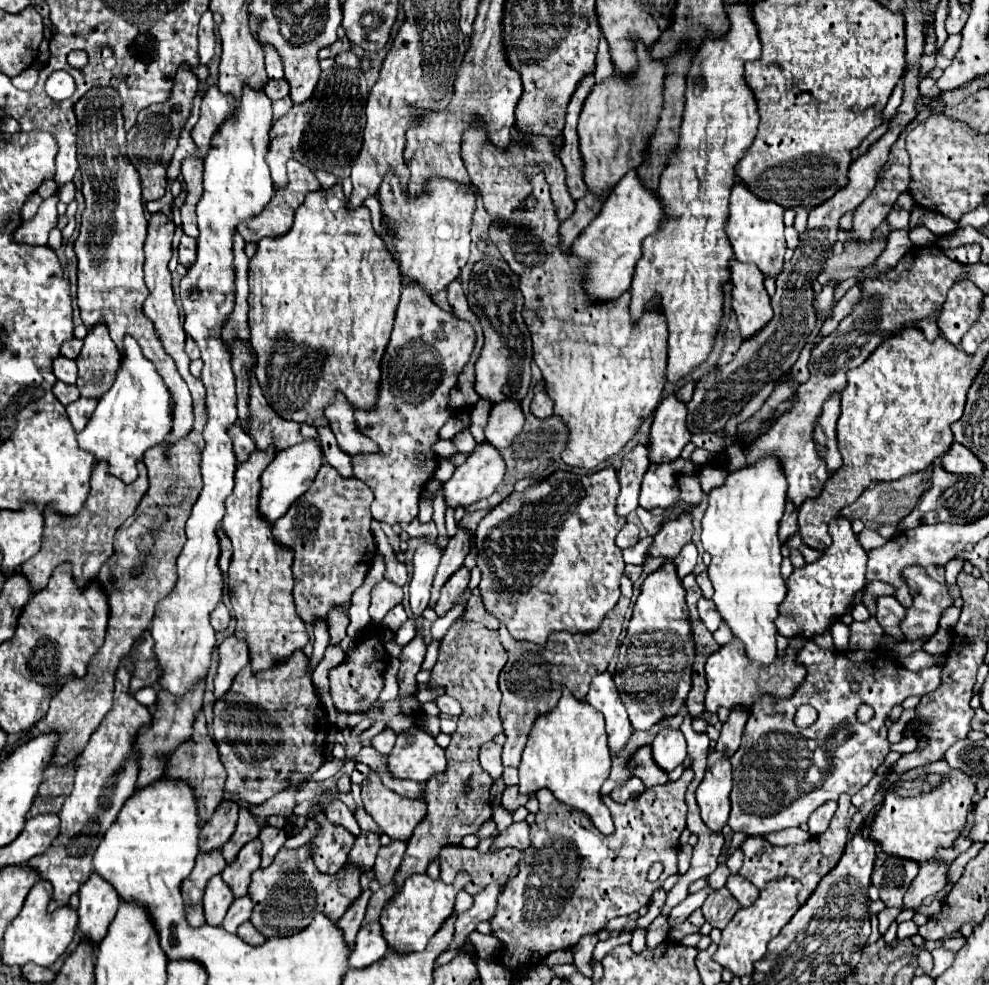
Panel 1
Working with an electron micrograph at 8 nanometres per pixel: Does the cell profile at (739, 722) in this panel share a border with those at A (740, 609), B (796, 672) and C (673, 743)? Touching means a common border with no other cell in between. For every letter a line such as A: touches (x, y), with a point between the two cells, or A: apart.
A: apart
B: touches (739, 707)
C: apart

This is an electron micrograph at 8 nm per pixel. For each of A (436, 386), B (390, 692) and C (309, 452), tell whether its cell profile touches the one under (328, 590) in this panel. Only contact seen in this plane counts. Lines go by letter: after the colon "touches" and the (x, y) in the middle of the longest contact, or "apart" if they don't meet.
A: touches (371, 492)
B: apart
C: touches (300, 494)

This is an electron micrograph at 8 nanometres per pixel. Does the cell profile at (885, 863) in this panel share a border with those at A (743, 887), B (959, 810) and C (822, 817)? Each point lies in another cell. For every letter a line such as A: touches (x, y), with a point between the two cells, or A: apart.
A: apart
B: touches (898, 856)
C: apart

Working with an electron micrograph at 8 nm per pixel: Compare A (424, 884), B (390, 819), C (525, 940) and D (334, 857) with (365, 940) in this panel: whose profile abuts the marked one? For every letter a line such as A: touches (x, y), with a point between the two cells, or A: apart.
A: touches (383, 935)
B: apart
C: apart
D: apart

